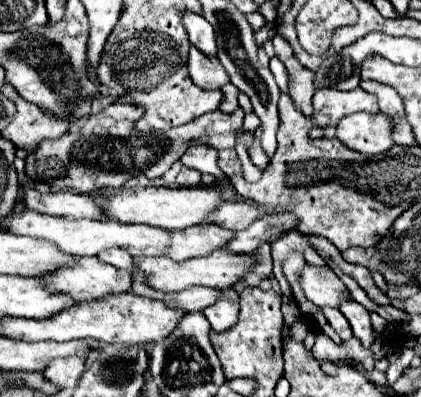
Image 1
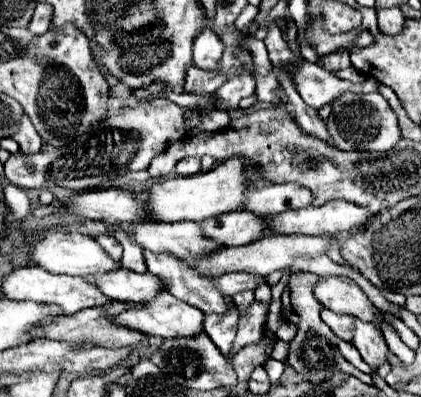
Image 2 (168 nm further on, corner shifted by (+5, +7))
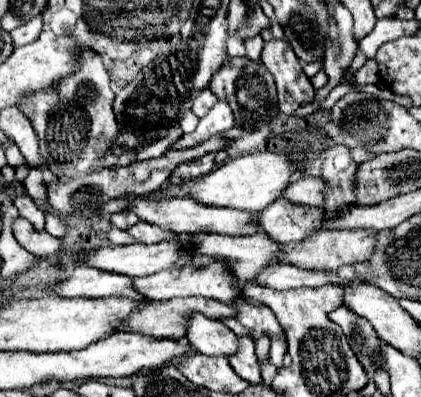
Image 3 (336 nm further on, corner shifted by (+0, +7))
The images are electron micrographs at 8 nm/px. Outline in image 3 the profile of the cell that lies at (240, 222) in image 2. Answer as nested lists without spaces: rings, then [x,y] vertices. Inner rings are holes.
[[[279,198],[263,210],[259,216],[259,228],[281,244],[299,242],[319,230],[315,224],[323,220],[323,212],[323,208],[299,208],[299,204]]]

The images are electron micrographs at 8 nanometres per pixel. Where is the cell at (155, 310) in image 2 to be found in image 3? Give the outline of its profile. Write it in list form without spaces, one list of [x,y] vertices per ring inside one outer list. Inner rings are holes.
[[[195,314],[187,326],[187,342],[205,356],[231,356],[237,352],[237,336],[219,320]]]

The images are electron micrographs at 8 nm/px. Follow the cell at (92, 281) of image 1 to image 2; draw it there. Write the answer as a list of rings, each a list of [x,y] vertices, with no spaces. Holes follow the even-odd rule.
[[[118,268],[116,272],[94,274],[88,276],[88,280],[94,282],[94,286],[98,286],[108,300],[126,304],[142,304],[144,300],[154,298],[164,288],[164,284],[150,272],[138,274],[124,268]]]

